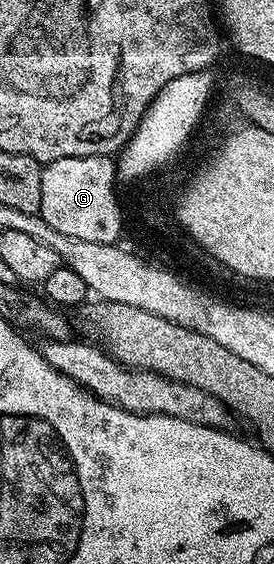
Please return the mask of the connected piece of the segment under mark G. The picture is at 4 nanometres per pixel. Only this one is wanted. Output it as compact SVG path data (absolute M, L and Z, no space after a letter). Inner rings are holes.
M108 155L64 157L42 169L40 214L52 229L80 237L80 241L118 243L122 231L122 207L116 189L115 160Z

